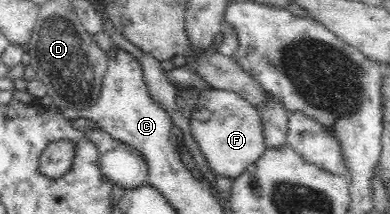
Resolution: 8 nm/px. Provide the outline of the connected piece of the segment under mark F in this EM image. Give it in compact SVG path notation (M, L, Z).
M212 87L201 90L189 122L191 134L200 151L204 154L210 169L218 175L234 179L258 161L267 148L260 112L232 91Z

